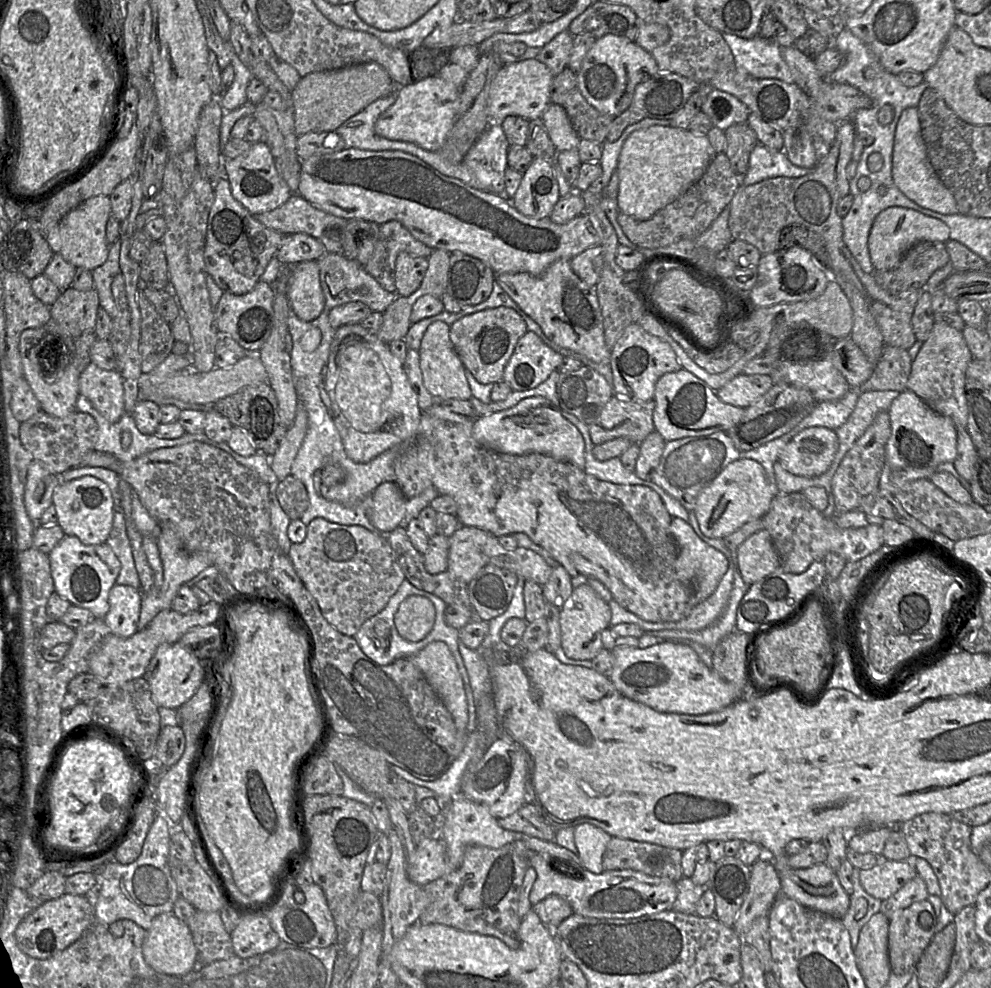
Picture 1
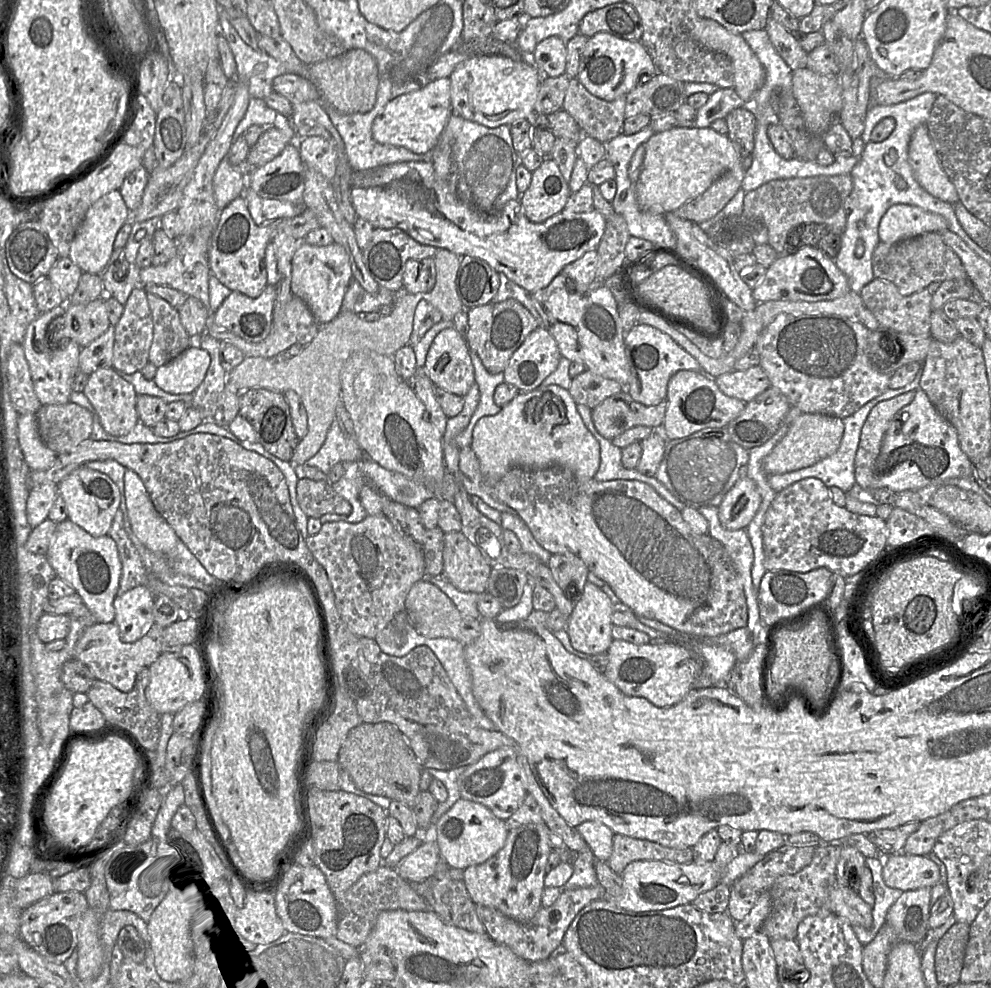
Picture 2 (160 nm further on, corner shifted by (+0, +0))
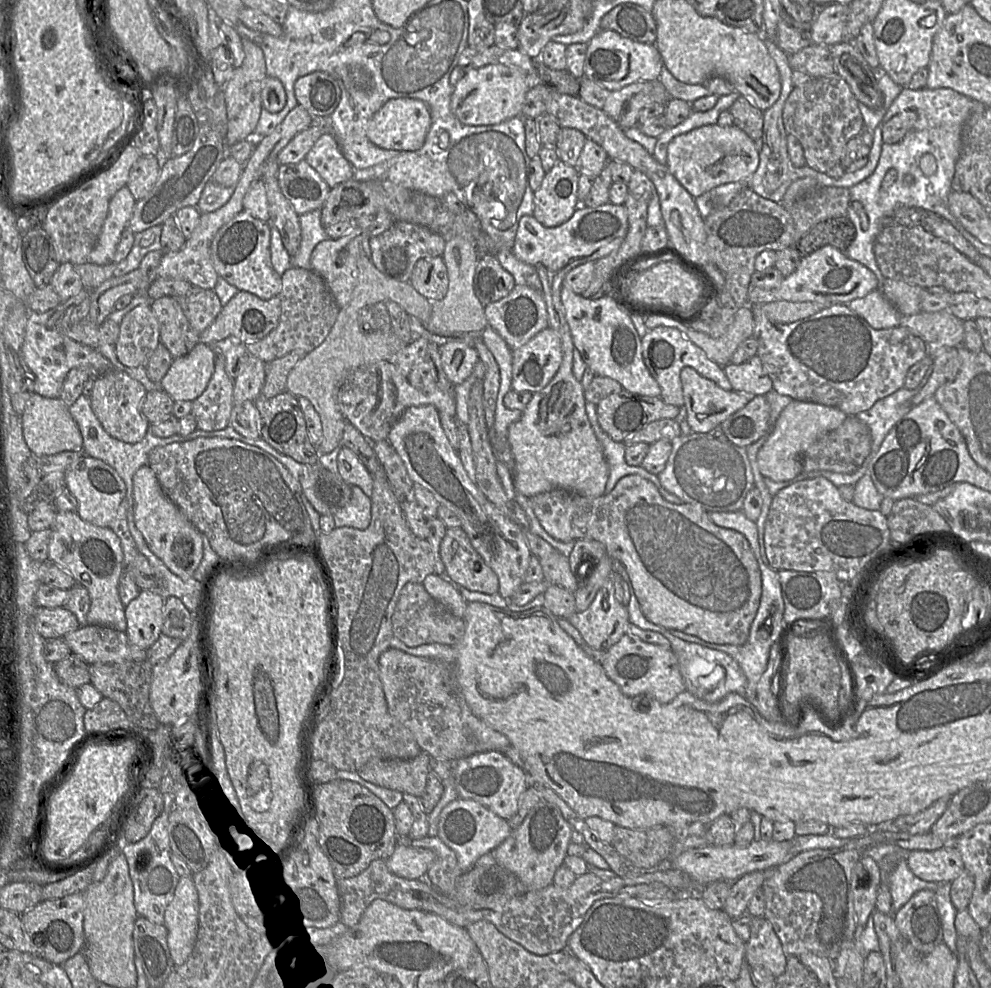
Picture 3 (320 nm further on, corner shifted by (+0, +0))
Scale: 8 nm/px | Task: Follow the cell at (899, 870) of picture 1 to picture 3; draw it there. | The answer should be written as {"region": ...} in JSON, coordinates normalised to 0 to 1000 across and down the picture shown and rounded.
{"region":[[[954,855],[941,861],[919,861],[913,871],[924,888],[935,893],[960,894],[973,881],[970,865],[962,855]]]}

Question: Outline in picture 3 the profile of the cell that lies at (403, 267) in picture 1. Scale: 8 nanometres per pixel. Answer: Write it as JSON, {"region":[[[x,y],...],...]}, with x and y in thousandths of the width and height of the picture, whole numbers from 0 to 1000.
{"region":[[[445,259],[423,262],[413,283],[415,288],[435,305],[448,302],[452,294],[452,275]]]}

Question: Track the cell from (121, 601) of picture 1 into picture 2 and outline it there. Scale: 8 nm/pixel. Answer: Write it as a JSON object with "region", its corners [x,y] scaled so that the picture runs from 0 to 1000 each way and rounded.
{"region":[[[146,592],[137,593],[116,604],[114,630],[118,633],[121,647],[124,650],[138,649],[155,632],[155,607],[156,603]]]}

